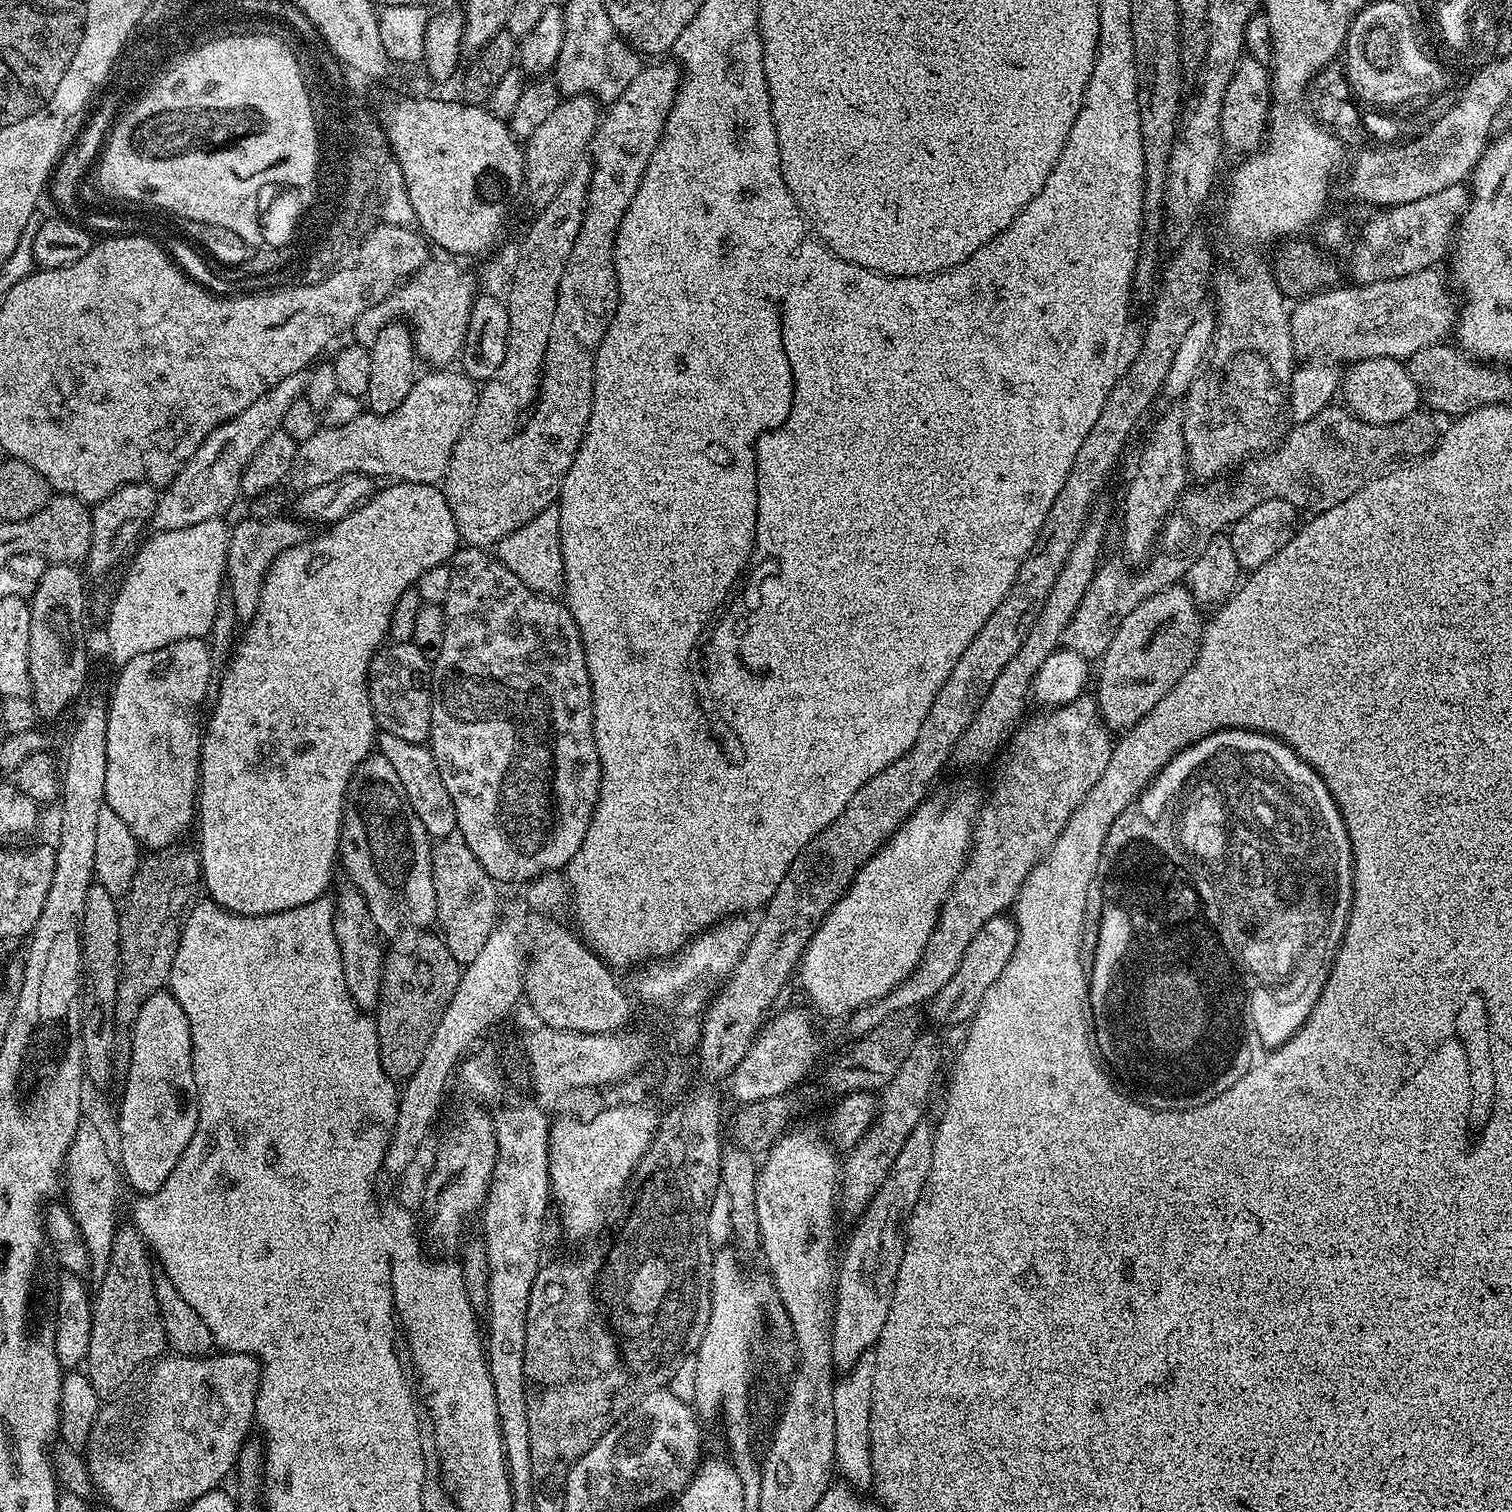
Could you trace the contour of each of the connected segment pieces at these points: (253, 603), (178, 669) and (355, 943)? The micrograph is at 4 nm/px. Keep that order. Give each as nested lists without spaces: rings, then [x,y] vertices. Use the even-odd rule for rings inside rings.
[[[244,518],[241,524],[232,524],[228,533],[228,566],[226,582],[234,594],[234,607],[241,621],[251,620],[258,610],[260,591],[270,566],[286,549],[301,544],[306,539],[305,525],[299,519],[277,518],[253,520]],[[304,527],[304,528],[303,528]]]
[[[203,639],[179,640],[162,646],[162,650],[130,658],[119,672],[108,704],[104,803],[122,818],[145,849],[166,848],[175,845],[198,816],[202,720],[196,715],[202,712],[206,684],[210,682],[210,654]]]
[[[347,886],[340,893],[335,893],[334,899],[334,932],[338,938],[338,950],[342,954],[342,974],[346,974],[346,990],[350,990],[350,998],[354,998],[363,1012],[371,1013],[380,1001],[386,940],[371,918],[366,898],[356,887]]]

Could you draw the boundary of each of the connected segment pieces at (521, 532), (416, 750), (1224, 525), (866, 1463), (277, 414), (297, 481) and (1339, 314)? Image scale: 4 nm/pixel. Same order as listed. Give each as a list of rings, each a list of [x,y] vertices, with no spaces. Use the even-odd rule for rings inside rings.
[[[557,503],[536,514],[522,527],[496,545],[496,557],[512,574],[517,575],[526,586],[540,595],[557,595],[563,591],[565,568],[561,552],[561,510]]]
[[[380,732],[378,736],[379,755],[385,756],[394,766],[398,778],[402,782],[402,790],[406,790],[409,806],[418,814],[418,822],[426,826],[429,837],[443,838],[453,835],[457,831],[454,802],[450,802],[450,794],[442,783],[442,774],[438,774],[438,762],[434,762],[431,747],[406,742],[403,738],[396,738],[389,732]]]
[[[1326,407],[1309,421],[1290,427],[1288,437],[1267,453],[1266,460],[1259,461],[1259,467],[1248,468],[1241,474],[1233,500],[1228,488],[1208,488],[1203,492],[1189,487],[1165,520],[1158,543],[1141,572],[1127,576],[1118,565],[1106,563],[1097,568],[1092,584],[1065,628],[1063,647],[1082,654],[1089,662],[1100,658],[1110,646],[1119,624],[1135,607],[1166,587],[1179,585],[1208,543],[1231,529],[1232,504],[1237,513],[1254,510],[1254,506],[1264,500],[1285,500],[1297,510],[1305,508],[1308,514],[1325,512],[1330,506],[1338,506],[1338,502],[1346,502],[1346,498],[1361,492],[1385,470],[1427,456],[1436,447],[1438,428],[1436,432],[1436,424],[1427,411],[1417,410],[1393,424],[1370,425],[1360,421],[1347,407],[1336,407]]]
[[[875,1351],[864,1352],[858,1362],[847,1369],[833,1386],[835,1467],[843,1477],[848,1472],[866,1474],[864,1486],[872,1484],[870,1450],[870,1398],[873,1389]]]
[[[303,371],[290,374],[290,378],[282,378],[282,382],[270,386],[258,402],[250,402],[242,414],[219,424],[204,439],[202,446],[194,450],[182,470],[178,470],[175,478],[157,495],[150,525],[153,533],[182,526],[198,526],[198,522],[227,517],[236,499],[241,499],[240,483],[246,466],[254,458],[258,446],[262,446],[262,442],[266,442],[266,438],[270,438],[270,434],[283,425],[286,410],[290,410],[290,406],[307,393],[304,391],[308,388],[308,375],[307,371]]]
[[[428,370],[428,373],[417,375],[410,394],[402,401],[402,406],[390,414],[380,416],[376,412],[361,411],[354,422],[346,422],[346,426],[337,428],[316,429],[310,438],[299,441],[294,454],[290,484],[296,490],[322,486],[325,482],[334,482],[334,478],[342,478],[342,474],[360,472],[363,476],[379,478],[388,476],[389,481],[406,480],[415,484],[439,485],[444,475],[448,473],[448,463],[452,457],[454,446],[458,442],[461,432],[468,426],[476,411],[478,399],[478,384],[462,370]]]
[[[1428,268],[1383,282],[1337,286],[1301,299],[1292,308],[1292,349],[1308,362],[1325,358],[1355,362],[1378,357],[1405,361],[1420,348],[1441,343],[1455,327],[1458,302],[1439,272]]]

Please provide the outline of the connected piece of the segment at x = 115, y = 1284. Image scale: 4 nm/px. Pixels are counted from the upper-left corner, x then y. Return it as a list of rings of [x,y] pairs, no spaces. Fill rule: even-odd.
[[[126,1224],[117,1227],[113,1233],[111,1256],[106,1264],[105,1272],[100,1276],[98,1292],[94,1294],[90,1350],[84,1366],[86,1375],[97,1396],[111,1397],[124,1382],[144,1362],[159,1359],[167,1349],[165,1328],[162,1326],[161,1314],[158,1310],[157,1296],[154,1294],[153,1265],[150,1250],[144,1237],[137,1231],[135,1225]]]

